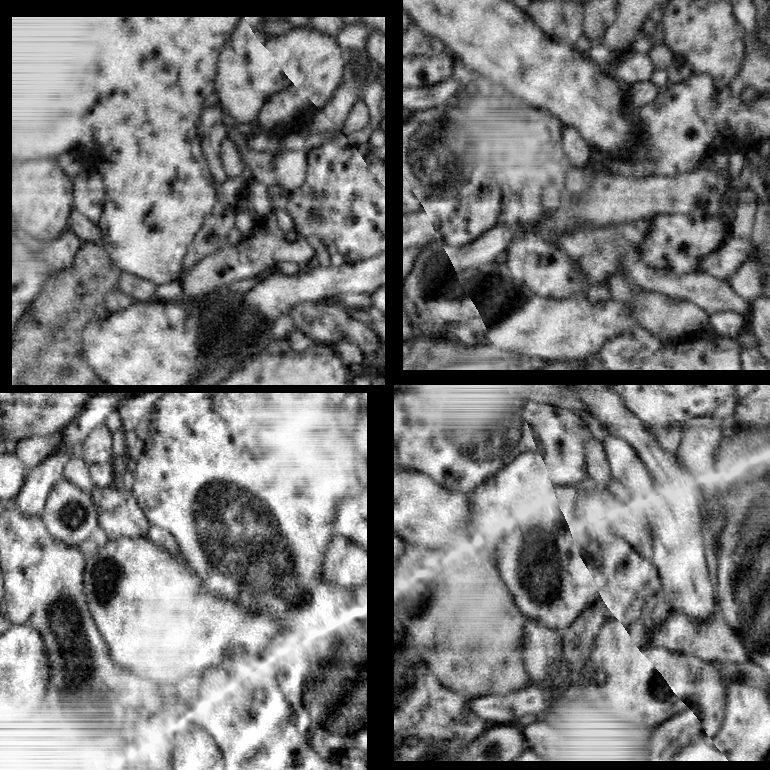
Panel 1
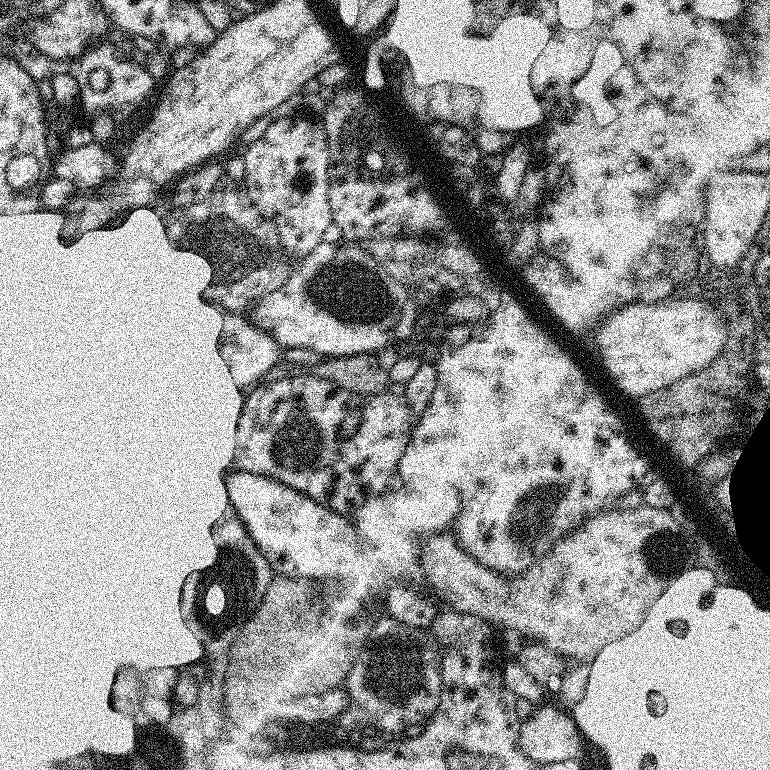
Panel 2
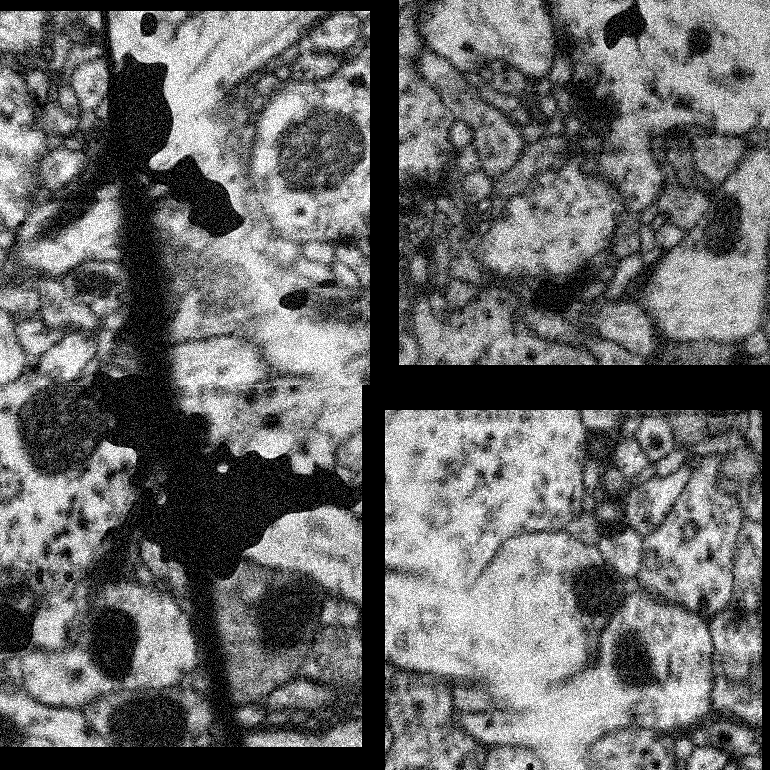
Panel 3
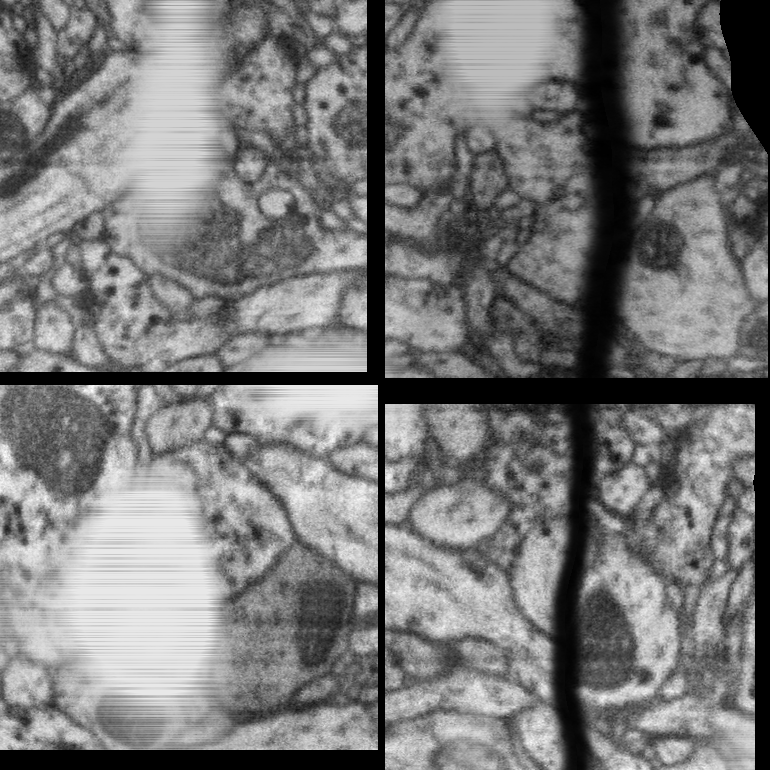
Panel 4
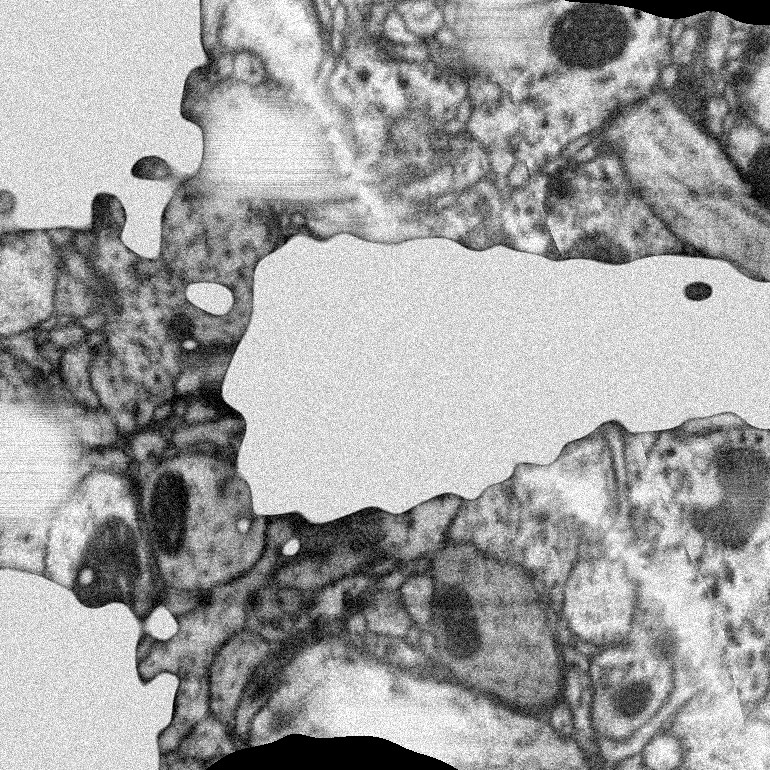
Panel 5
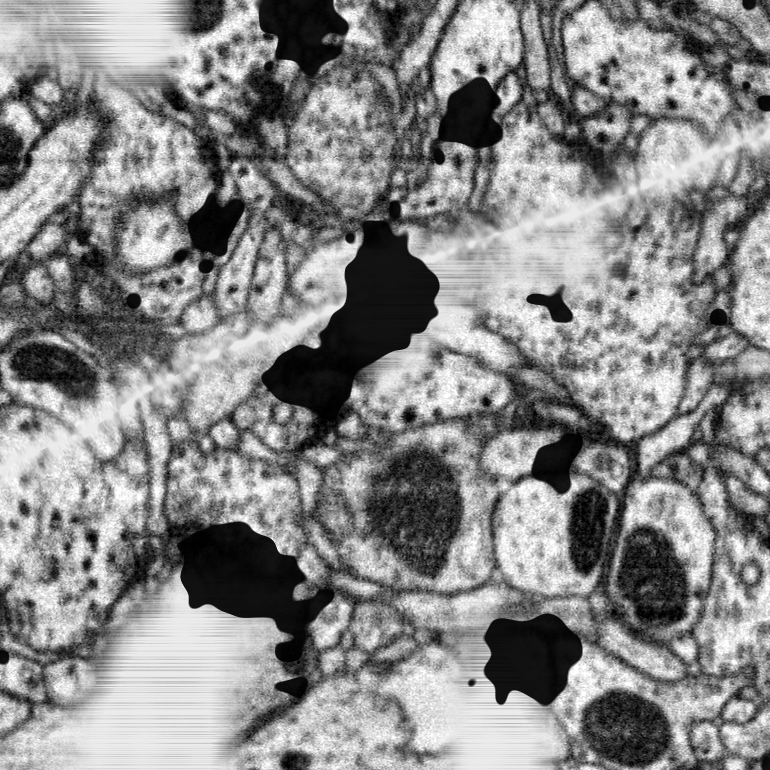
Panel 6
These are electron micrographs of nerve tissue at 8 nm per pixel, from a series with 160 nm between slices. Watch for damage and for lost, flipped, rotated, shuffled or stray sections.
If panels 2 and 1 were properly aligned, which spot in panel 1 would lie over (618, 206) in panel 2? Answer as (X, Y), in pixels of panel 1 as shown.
(136, 179)

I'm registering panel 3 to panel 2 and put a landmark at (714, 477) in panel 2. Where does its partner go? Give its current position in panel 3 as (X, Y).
(713, 482)

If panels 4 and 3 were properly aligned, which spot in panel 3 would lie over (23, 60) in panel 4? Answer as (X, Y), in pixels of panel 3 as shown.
(36, 92)

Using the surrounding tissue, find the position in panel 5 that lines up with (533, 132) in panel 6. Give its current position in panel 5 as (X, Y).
(214, 100)

